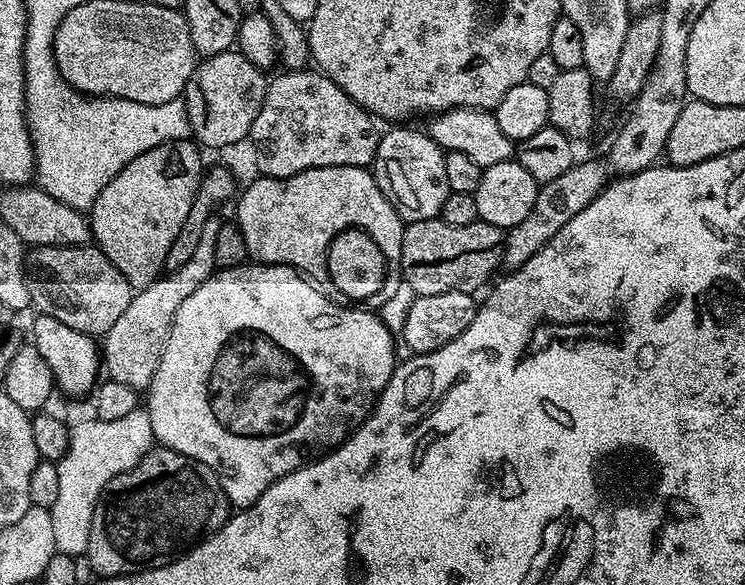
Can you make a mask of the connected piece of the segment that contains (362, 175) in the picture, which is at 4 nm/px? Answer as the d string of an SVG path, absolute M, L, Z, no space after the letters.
M322 166L321 168L311 168L310 170L302 170L302 174L294 174L290 178L274 178L273 176L260 176L256 181L249 186L248 189L241 191L237 202L237 216L235 223L239 224L242 230L242 238L246 238L246 250L249 257L253 261L261 264L285 264L287 268L294 268L299 270L303 275L311 278L317 285L324 286L329 283L328 277L328 248L330 245L336 243L336 236L342 234L348 228L360 228L362 231L368 232L369 236L373 238L379 250L382 250L384 255L384 262L387 271L384 273L384 286L382 295L375 292L366 301L367 307L372 310L378 310L383 305L384 299L393 297L397 290L402 276L400 273L400 259L402 258L402 238L404 237L404 230L406 227L405 221L400 219L400 215L394 210L394 206L390 206L390 202L386 198L386 194L382 194L382 190L378 190L378 182L372 176L368 168L359 168L358 166Z

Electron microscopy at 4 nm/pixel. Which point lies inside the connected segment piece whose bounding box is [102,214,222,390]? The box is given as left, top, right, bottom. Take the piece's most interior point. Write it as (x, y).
(132, 349)

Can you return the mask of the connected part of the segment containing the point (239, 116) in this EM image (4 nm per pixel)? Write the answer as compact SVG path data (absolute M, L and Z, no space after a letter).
M238 50L203 57L197 63L182 97L195 143L207 149L228 148L239 140L247 141L254 118L258 118L258 110L262 110L268 81L265 69L254 66L254 62Z

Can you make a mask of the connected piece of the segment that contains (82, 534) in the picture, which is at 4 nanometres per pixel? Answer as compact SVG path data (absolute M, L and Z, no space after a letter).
M138 407L132 413L117 418L115 422L89 418L81 424L71 425L70 446L64 457L56 464L58 499L54 501L54 506L50 509L54 524L54 546L57 553L75 558L83 557L87 553L90 546L90 522L94 522L94 510L106 486L114 478L118 478L118 474L126 474L126 470L138 466L142 457L152 451L155 440L154 426L150 426L150 414L143 407Z

